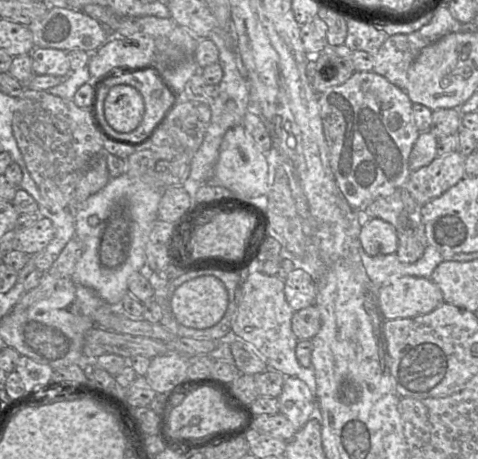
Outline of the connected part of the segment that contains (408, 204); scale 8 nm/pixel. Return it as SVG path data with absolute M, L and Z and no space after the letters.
M405 187L396 189L387 196L381 196L363 208L362 213L371 219L382 219L392 224L398 237L398 248L395 255L403 263L413 263L419 260L428 246L420 207L410 196Z

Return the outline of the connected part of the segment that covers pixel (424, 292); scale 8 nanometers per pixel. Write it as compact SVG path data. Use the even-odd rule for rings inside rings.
M390 278L380 289L380 312L386 320L428 314L442 304L442 292L430 278Z

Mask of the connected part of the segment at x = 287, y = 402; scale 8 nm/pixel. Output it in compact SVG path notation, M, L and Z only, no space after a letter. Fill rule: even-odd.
M295 376L285 378L281 394L277 397L279 413L287 417L296 429L317 417L315 393Z

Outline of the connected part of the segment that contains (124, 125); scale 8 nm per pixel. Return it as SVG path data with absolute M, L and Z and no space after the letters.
M117 85L109 89L103 103L104 117L116 132L135 130L144 115L143 97L132 86Z

